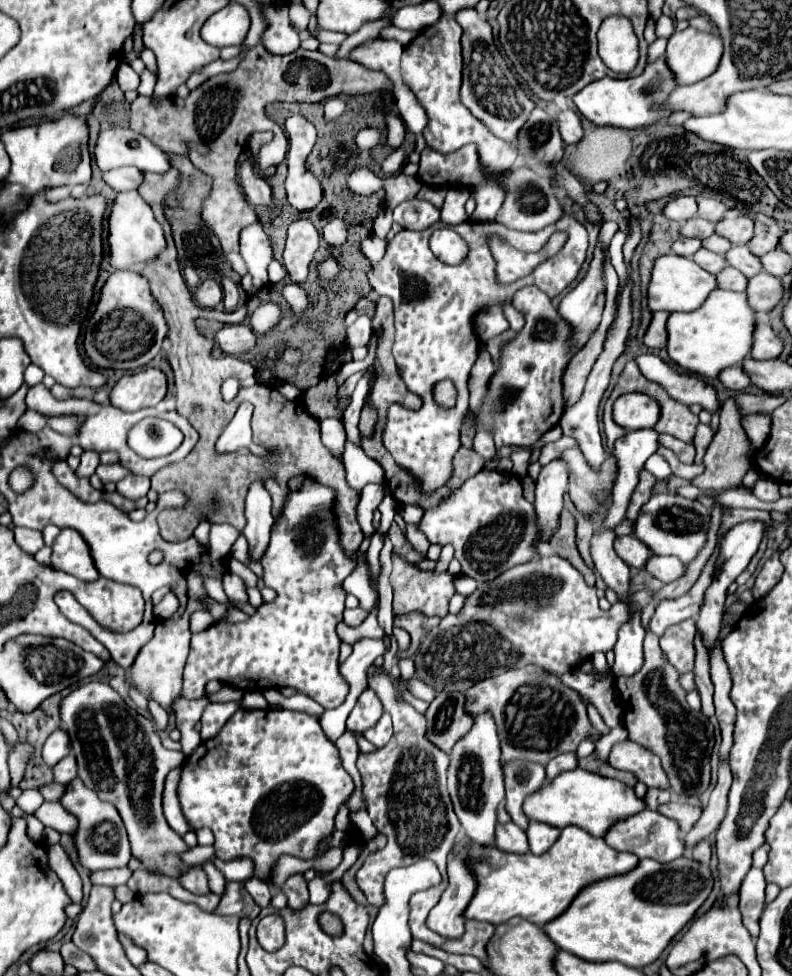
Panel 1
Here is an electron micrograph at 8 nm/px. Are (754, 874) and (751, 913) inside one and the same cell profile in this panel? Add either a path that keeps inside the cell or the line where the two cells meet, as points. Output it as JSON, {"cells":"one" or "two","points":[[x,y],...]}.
{"cells":"one","points":[[753,894]]}

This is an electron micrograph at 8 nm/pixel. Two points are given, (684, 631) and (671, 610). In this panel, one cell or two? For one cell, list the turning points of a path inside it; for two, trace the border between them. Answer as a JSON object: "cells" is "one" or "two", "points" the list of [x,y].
{"cells":"two","points":[[660,637],[665,633],[665,630],[668,630],[671,626],[679,624],[679,622],[682,622],[683,620],[689,618],[696,619]]}

